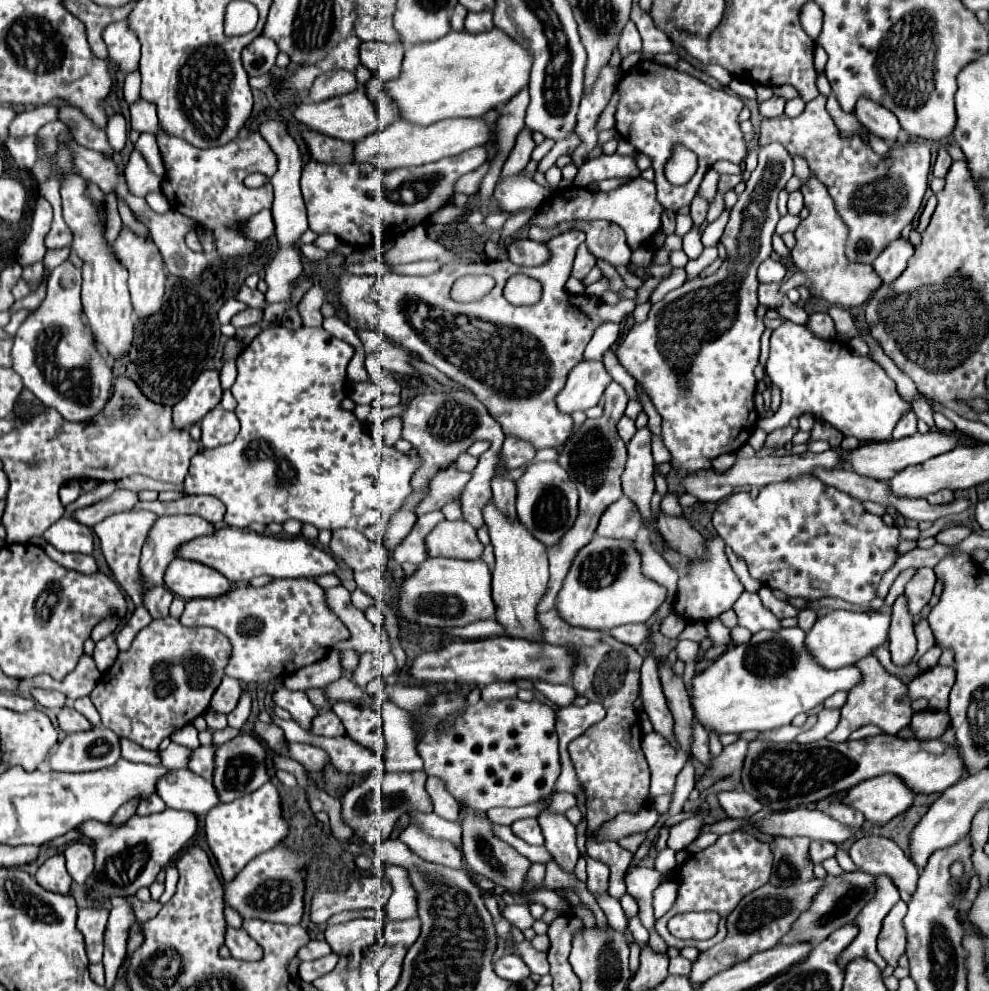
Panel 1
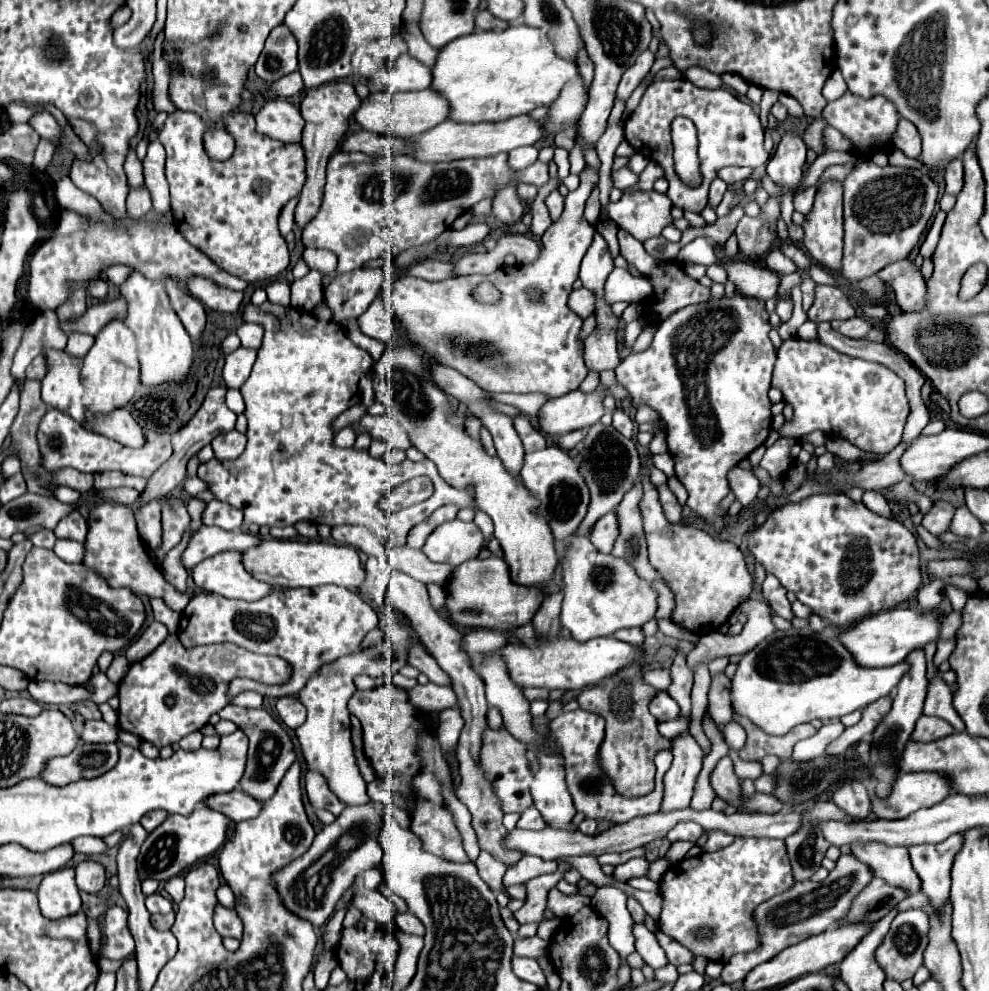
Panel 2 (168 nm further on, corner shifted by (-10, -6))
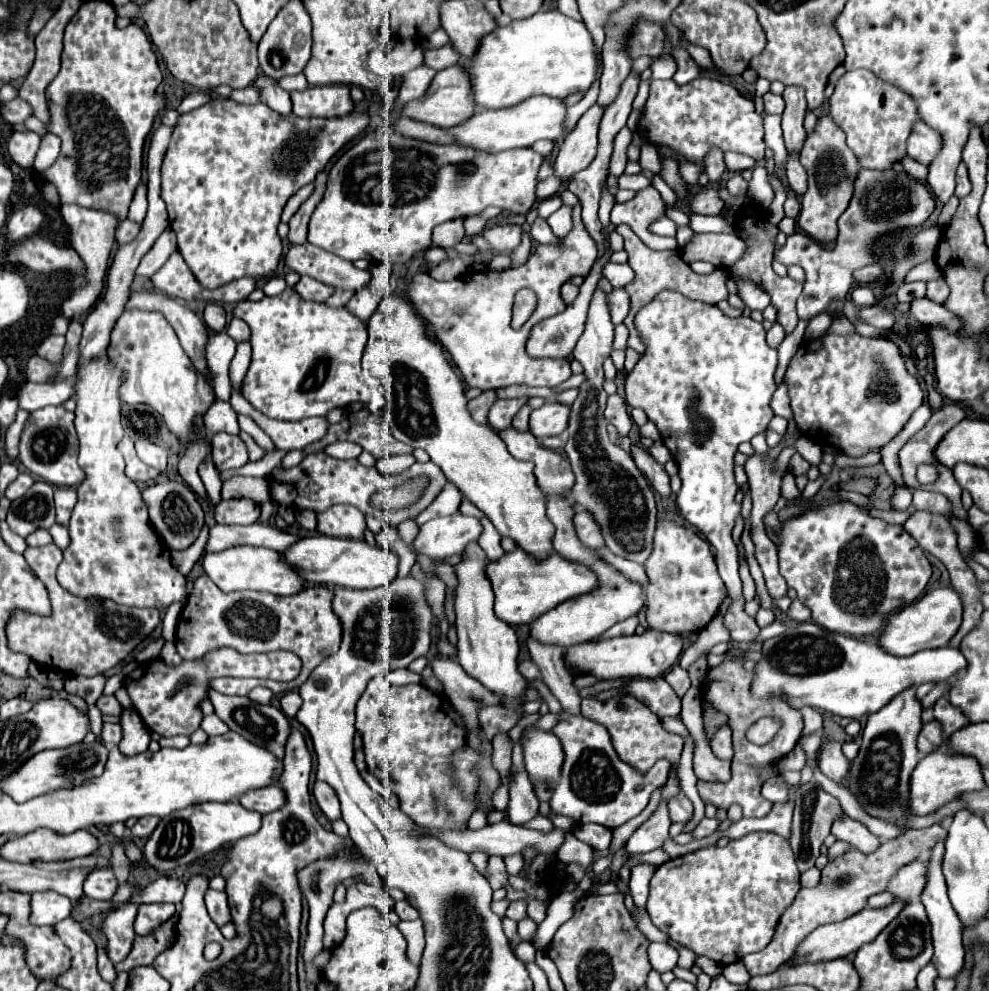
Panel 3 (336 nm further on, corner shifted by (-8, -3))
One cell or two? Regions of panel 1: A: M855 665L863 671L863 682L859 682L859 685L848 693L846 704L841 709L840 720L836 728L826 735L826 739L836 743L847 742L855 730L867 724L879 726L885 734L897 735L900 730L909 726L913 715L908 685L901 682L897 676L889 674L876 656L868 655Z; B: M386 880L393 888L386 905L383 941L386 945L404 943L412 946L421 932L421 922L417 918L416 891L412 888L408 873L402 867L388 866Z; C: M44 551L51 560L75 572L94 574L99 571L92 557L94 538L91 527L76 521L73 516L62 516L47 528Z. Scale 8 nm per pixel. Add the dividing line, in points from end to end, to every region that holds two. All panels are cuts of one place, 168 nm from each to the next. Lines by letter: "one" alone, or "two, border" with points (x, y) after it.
A: one
B: two, border (416, 917), (401, 919), (386, 920)
C: two, border (47, 543), (49, 542), (61, 551), (77, 551), (91, 555)

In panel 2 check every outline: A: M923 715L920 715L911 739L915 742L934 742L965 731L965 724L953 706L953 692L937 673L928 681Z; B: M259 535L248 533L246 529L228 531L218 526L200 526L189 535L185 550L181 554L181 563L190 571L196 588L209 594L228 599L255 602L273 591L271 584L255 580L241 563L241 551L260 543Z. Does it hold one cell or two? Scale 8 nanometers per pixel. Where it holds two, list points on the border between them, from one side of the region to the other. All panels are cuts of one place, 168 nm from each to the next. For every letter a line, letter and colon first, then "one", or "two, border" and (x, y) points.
A: two, border (923, 715), (934, 715), (945, 719), (955, 732)
B: two, border (240, 551), (220, 551), (199, 562), (190, 572)

